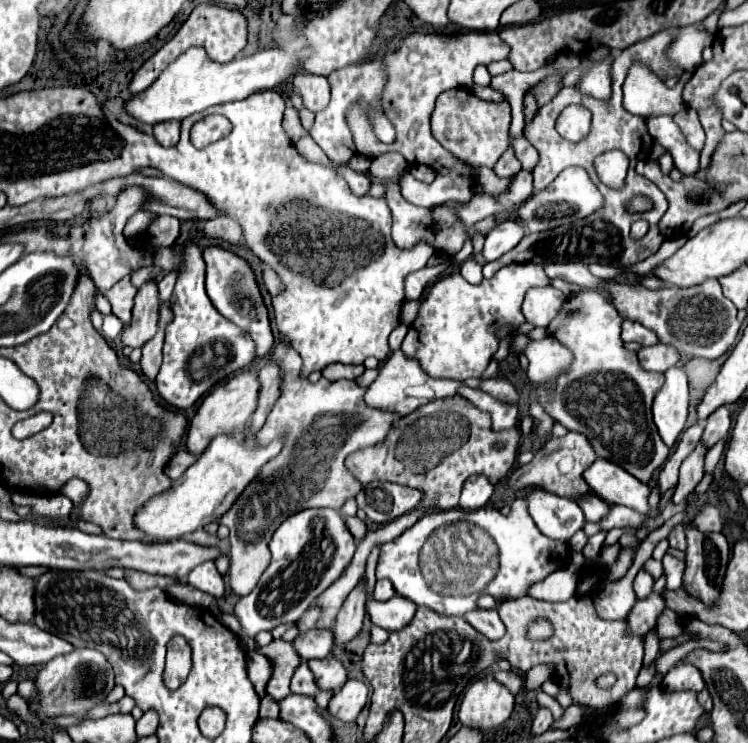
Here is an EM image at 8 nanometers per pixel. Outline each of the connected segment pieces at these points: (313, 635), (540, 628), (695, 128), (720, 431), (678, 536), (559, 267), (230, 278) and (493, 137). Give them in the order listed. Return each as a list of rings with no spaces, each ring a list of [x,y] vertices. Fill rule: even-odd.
[[[316,628],[306,632],[304,636],[298,636],[294,640],[294,648],[296,652],[304,658],[304,660],[312,660],[312,658],[326,658],[330,656],[334,646],[334,634],[328,628]]]
[[[536,622],[536,624],[530,626],[528,634],[530,634],[532,638],[546,638],[546,636],[552,636],[552,628],[550,628],[546,622]]]
[[[682,108],[680,114],[674,116],[676,124],[680,126],[680,130],[684,132],[686,140],[696,148],[696,150],[702,150],[704,146],[704,130],[700,126],[700,120],[698,120],[698,114],[692,110],[692,108]]]
[[[726,406],[718,408],[718,410],[708,418],[708,424],[706,424],[706,430],[704,430],[704,436],[702,436],[704,444],[706,444],[708,448],[712,448],[720,438],[728,436],[730,424],[732,424],[732,422],[730,422],[730,412],[728,412],[728,408],[726,408]]]
[[[677,524],[667,538],[670,547],[686,551],[686,539],[682,524]]]
[[[568,262],[568,264],[546,264],[544,266],[546,274],[550,278],[562,278],[570,284],[578,284],[578,286],[584,286],[584,288],[596,288],[596,286],[604,286],[604,280],[600,278],[594,278],[588,268],[580,262]]]
[[[216,246],[204,250],[204,262],[206,262],[206,292],[208,292],[208,298],[212,300],[214,308],[224,318],[232,320],[234,324],[238,324],[238,328],[244,328],[252,336],[252,340],[256,344],[258,358],[270,354],[270,350],[274,346],[274,336],[270,330],[268,310],[264,306],[260,292],[258,292],[258,286],[256,286],[250,266],[240,256],[226,252],[222,248],[216,248]]]
[[[466,88],[444,90],[432,114],[432,136],[456,158],[470,166],[488,166],[492,168],[496,160],[508,148],[508,128],[510,128],[510,106],[508,102],[494,104],[482,102]]]

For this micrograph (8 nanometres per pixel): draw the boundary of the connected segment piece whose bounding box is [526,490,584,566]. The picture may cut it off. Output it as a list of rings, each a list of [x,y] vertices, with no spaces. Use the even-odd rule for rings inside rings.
[[[534,490],[528,494],[526,504],[540,532],[556,542],[564,542],[568,546],[568,562],[572,566],[582,566],[582,552],[574,552],[570,546],[570,538],[584,526],[584,514],[580,506],[570,498],[562,498],[546,490]]]

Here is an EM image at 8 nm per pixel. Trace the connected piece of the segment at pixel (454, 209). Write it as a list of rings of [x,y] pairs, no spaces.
[[[388,182],[388,184],[384,184],[384,188],[386,188],[384,200],[388,202],[388,208],[394,216],[392,238],[394,238],[396,246],[402,250],[410,250],[412,246],[416,246],[416,242],[428,242],[428,246],[434,246],[436,252],[446,254],[446,256],[454,256],[462,250],[466,240],[474,240],[476,234],[482,234],[486,238],[490,234],[490,230],[496,226],[496,216],[488,216],[488,218],[476,222],[472,228],[466,228],[460,214],[458,214],[464,204],[446,202],[442,206],[436,206],[436,208],[418,208],[402,198],[398,182]]]

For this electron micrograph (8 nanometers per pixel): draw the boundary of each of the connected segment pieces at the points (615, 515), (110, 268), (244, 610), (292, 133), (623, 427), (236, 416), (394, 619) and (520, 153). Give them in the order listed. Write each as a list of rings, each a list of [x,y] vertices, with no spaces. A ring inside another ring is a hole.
[[[612,504],[608,514],[602,518],[602,522],[598,524],[592,524],[592,522],[586,522],[584,526],[584,532],[588,536],[592,536],[594,532],[598,530],[610,530],[610,528],[626,528],[626,526],[640,526],[642,522],[646,520],[646,516],[640,516],[638,512],[634,510],[628,510],[626,506],[618,506],[618,504]]]
[[[138,186],[126,188],[122,194],[118,194],[116,204],[102,216],[102,218],[92,218],[88,222],[86,228],[86,242],[84,242],[84,262],[88,266],[88,272],[96,284],[96,288],[110,290],[116,282],[120,282],[120,278],[130,276],[132,272],[144,268],[144,266],[152,266],[152,254],[144,252],[144,250],[136,250],[132,246],[126,244],[126,238],[122,234],[122,228],[126,224],[126,220],[138,212],[138,208],[142,206],[142,202],[146,200],[144,190],[140,190]]]
[[[312,508],[286,518],[270,540],[272,560],[260,576],[260,582],[234,606],[234,616],[242,624],[242,636],[256,636],[260,630],[296,622],[308,606],[340,578],[354,550],[354,538],[336,510]]]
[[[286,108],[282,126],[284,126],[284,130],[286,130],[286,134],[290,136],[290,140],[292,140],[292,142],[296,142],[300,136],[308,134],[306,130],[302,130],[302,124],[300,124],[300,118],[298,118],[296,108]]]
[[[580,290],[578,294],[572,294],[562,304],[558,316],[546,328],[550,336],[554,336],[560,344],[564,344],[572,352],[572,362],[568,370],[558,374],[558,378],[554,380],[554,388],[548,388],[546,384],[540,384],[540,382],[532,382],[530,378],[524,380],[524,386],[528,394],[536,394],[540,406],[556,422],[560,422],[564,428],[572,432],[584,434],[588,442],[592,444],[598,458],[620,464],[638,480],[648,482],[654,470],[658,470],[670,454],[668,446],[664,446],[656,430],[656,424],[652,422],[652,400],[654,400],[656,390],[660,390],[660,386],[664,384],[664,374],[646,372],[640,368],[636,352],[628,352],[620,338],[622,322],[624,318],[612,306],[612,300],[602,290]]]
[[[238,372],[234,374],[226,384],[214,388],[200,404],[190,428],[188,428],[188,442],[186,448],[188,452],[194,454],[202,454],[206,450],[206,446],[210,444],[210,440],[218,434],[226,434],[226,432],[240,432],[244,428],[244,422],[252,418],[252,414],[256,412],[258,406],[258,394],[260,394],[260,380],[256,372]]]
[[[374,568],[374,578],[370,582],[368,574],[365,575],[368,580],[368,590],[367,590],[367,602],[366,610],[372,618],[372,622],[388,632],[394,632],[394,630],[402,630],[404,626],[410,624],[410,620],[414,618],[414,612],[416,612],[416,604],[406,600],[406,598],[400,598],[400,596],[394,596],[386,602],[378,602],[373,598],[373,583],[376,583]]]
[[[516,136],[516,138],[512,140],[512,148],[514,148],[516,158],[522,162],[522,168],[528,170],[528,172],[532,172],[532,168],[534,168],[536,162],[538,162],[538,152],[536,152],[536,148],[534,148],[530,142],[526,142],[524,136]]]

